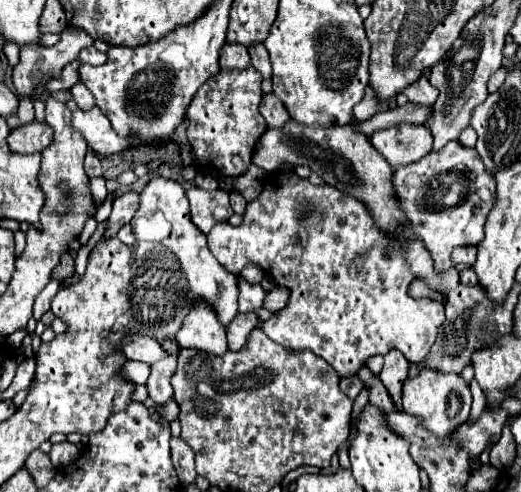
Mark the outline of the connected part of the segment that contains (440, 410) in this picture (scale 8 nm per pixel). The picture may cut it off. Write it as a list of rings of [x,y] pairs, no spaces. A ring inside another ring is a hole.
[[[422,368],[414,378],[408,378],[404,382],[404,412],[406,414],[418,414],[424,418],[424,424],[428,430],[432,430],[438,438],[444,438],[452,432],[452,428],[460,426],[470,416],[472,406],[472,394],[470,386],[464,382],[460,374],[446,374],[432,368]]]

